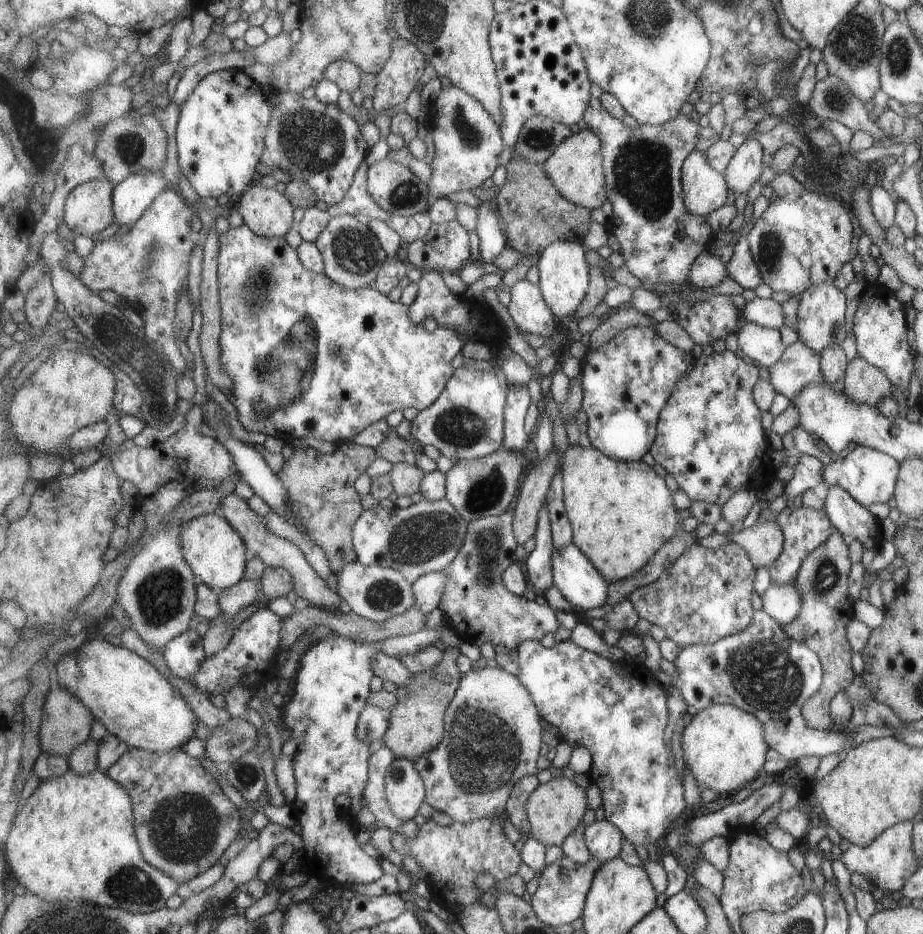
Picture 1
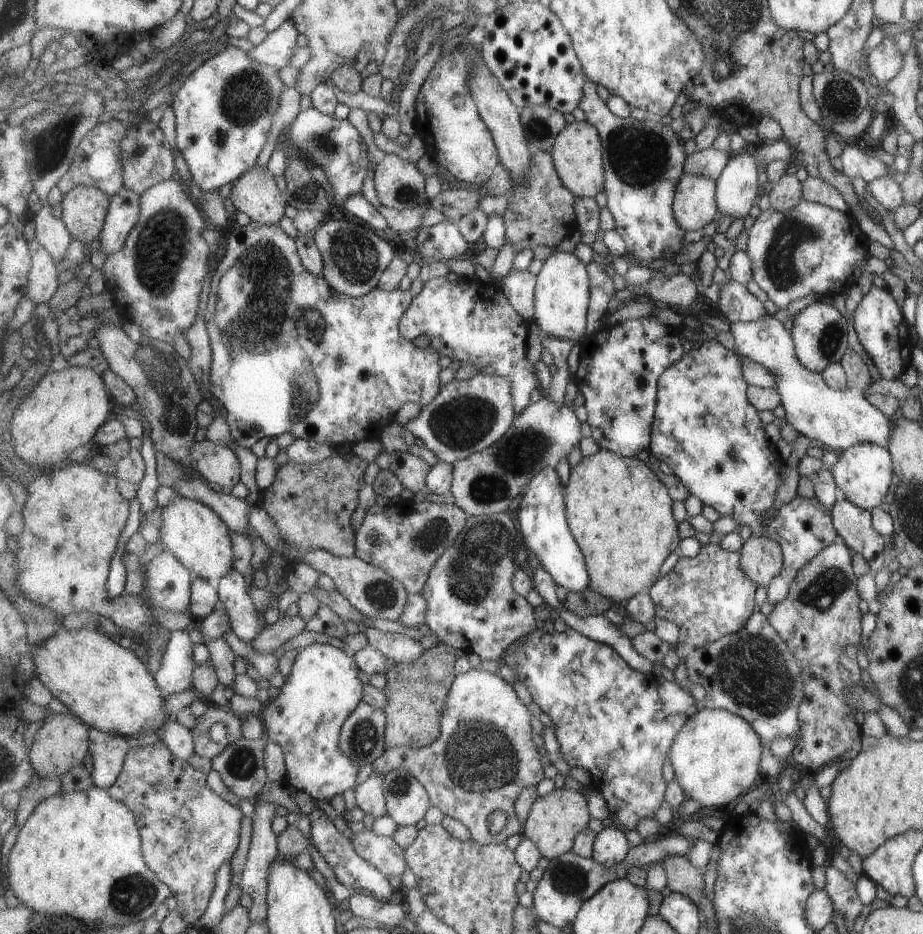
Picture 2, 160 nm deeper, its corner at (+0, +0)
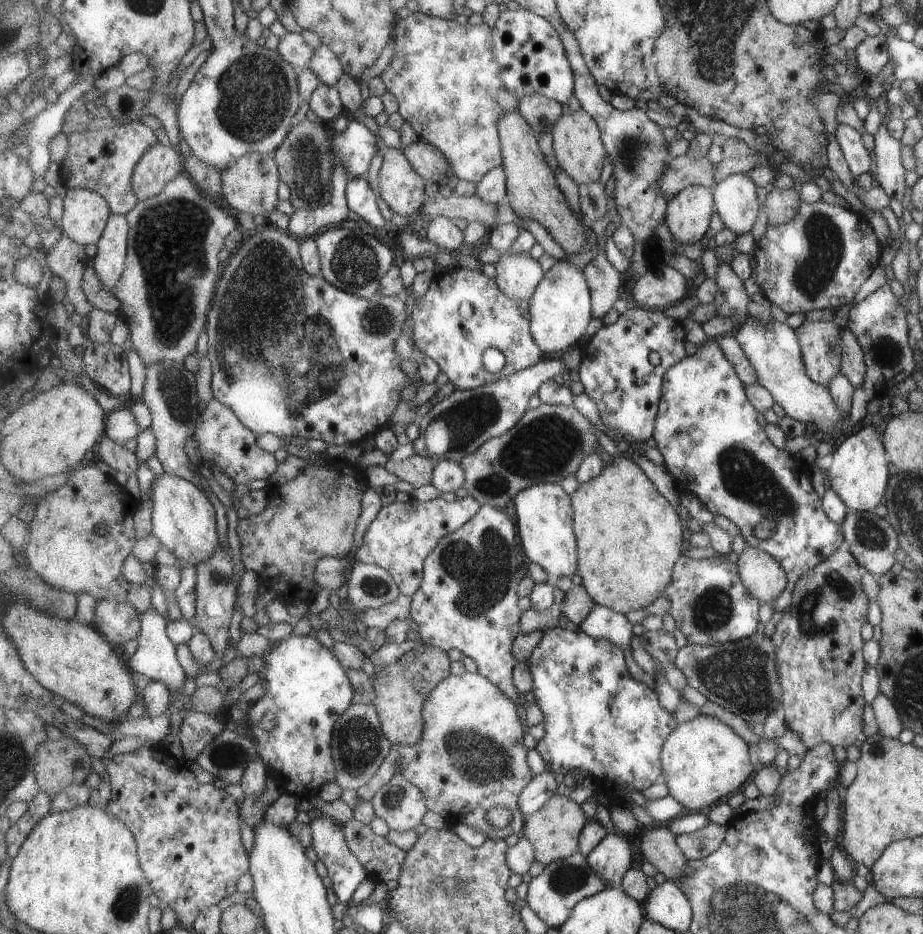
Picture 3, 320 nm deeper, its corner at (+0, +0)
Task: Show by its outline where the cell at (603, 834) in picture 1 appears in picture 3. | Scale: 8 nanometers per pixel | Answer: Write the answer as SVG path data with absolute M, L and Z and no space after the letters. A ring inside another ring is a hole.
M607 834L588 858L597 874L607 882L607 887L621 885L623 876L633 866L631 844L621 834Z

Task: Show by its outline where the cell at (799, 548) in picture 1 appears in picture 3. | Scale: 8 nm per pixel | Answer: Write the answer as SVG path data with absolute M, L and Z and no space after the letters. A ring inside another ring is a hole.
M708 339L698 350L697 354L687 356L665 372L664 392L653 438L679 492L695 495L713 515L731 520L740 529L746 545L758 547L779 560L788 573L788 584L771 606L775 612L785 613L792 601L796 581L844 546L843 530L821 510L819 498L809 484L811 466L799 462L799 459L797 462L791 460L785 450L779 450L769 440L765 428L757 422L759 412L749 401L747 386L723 352L718 339ZM769 519L776 521L777 530L769 540L759 540L753 530L757 524Z

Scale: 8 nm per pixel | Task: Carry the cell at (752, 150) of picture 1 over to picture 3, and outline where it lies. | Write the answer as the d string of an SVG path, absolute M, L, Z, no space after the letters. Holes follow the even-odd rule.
M749 172L731 174L719 181L714 189L716 212L726 228L738 236L753 230L759 218L757 184Z

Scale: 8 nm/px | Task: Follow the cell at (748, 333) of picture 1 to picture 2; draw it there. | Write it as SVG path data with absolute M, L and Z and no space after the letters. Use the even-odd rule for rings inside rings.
M765 315L756 321L737 321L730 325L736 351L772 370L780 385L785 383L782 397L785 418L798 434L828 450L842 451L849 445L862 442L887 446L892 432L891 420L870 405L860 392L849 388L830 389L820 373L804 369L794 353L791 330L787 330L783 322L773 315Z

